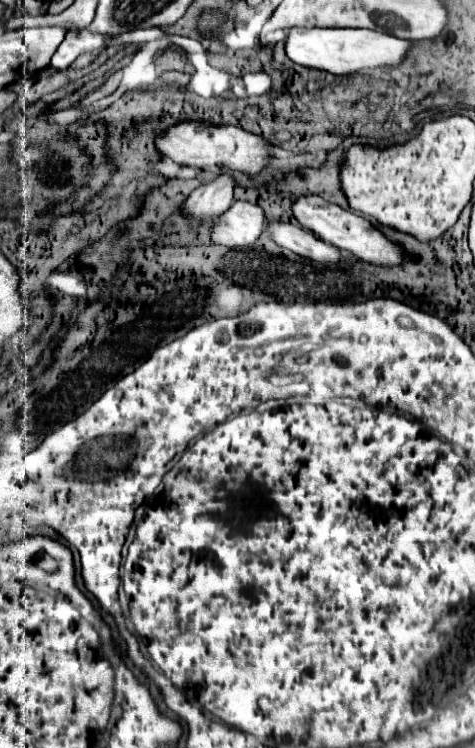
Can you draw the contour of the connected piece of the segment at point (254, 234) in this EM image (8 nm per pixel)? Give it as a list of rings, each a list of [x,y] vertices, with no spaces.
[[[234,202],[210,228],[212,240],[228,248],[254,246],[266,228],[266,214],[250,202]]]

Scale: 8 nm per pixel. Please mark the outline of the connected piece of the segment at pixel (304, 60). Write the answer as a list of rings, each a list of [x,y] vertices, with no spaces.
[[[312,28],[306,32],[290,30],[286,40],[286,56],[292,62],[338,76],[354,74],[364,68],[396,68],[404,62],[412,48],[414,44],[410,40],[400,40],[386,32],[362,28]]]

